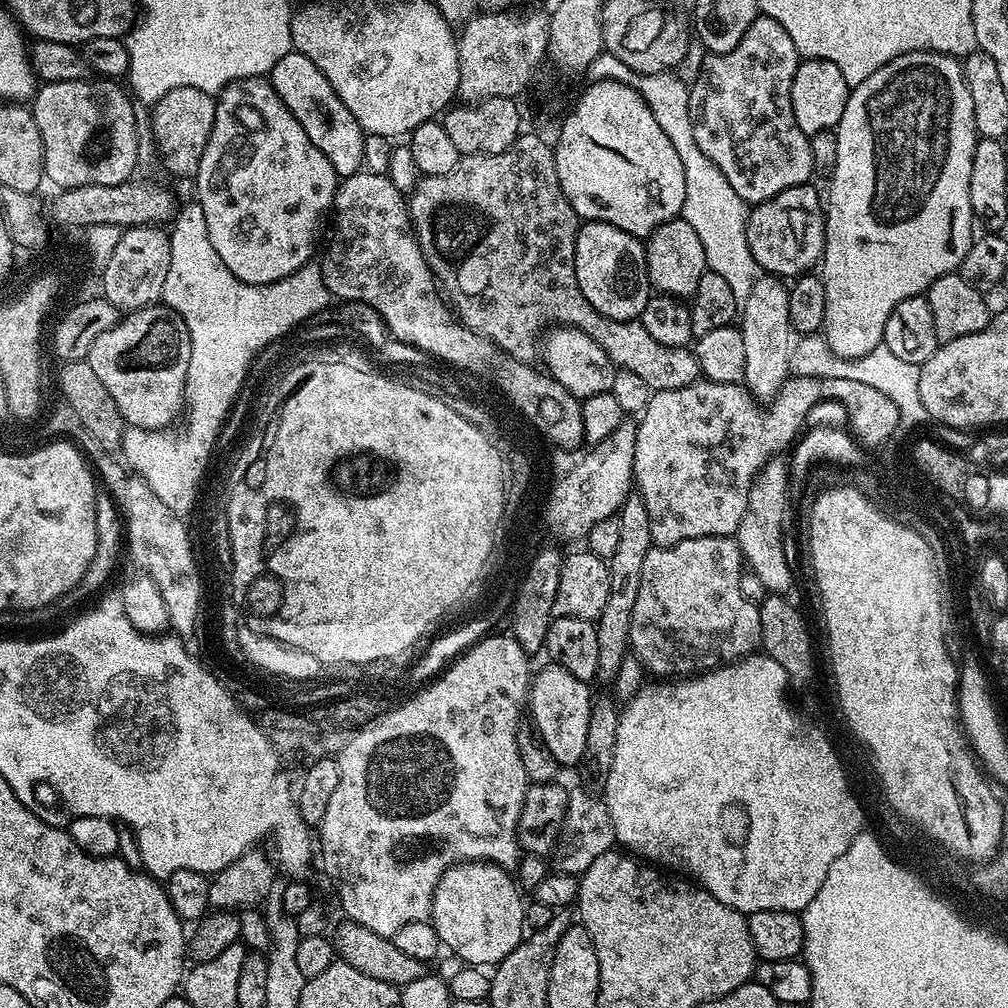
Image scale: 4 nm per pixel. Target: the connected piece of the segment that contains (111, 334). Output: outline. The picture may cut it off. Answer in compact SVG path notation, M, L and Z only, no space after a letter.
M157 302L147 308L129 311L123 318L117 319L116 325L106 334L94 341L86 359L90 366L94 366L94 374L98 374L102 386L110 390L110 398L114 398L114 406L118 406L125 425L167 429L177 423L176 415L179 412L181 415L185 407L184 379L190 362L190 340L182 318L173 308Z

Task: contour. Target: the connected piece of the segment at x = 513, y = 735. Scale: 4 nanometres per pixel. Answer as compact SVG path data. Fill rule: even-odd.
M489 634L483 639L472 645L463 655L459 655L452 660L450 664L439 675L435 677L427 686L421 687L417 691L416 697L413 698L411 704L406 706L395 706L380 717L373 721L373 726L369 732L357 736L356 740L349 744L348 750L344 752L344 757L335 757L338 762L338 787L334 789L334 795L330 797L330 802L326 809L326 814L322 817L322 822L318 826L318 856L324 859L324 872L330 879L336 883L336 892L340 895L340 904L344 907L344 912L349 921L354 924L366 926L366 930L372 930L374 934L391 937L398 934L398 930L402 930L402 926L406 926L408 922L418 922L419 920L428 920L432 915L432 899L434 898L434 890L438 886L438 882L442 878L442 874L447 868L454 864L463 864L469 860L491 860L499 861L500 856L500 824L508 824L514 826L520 821L520 811L524 805L524 795L528 793L528 785L530 783L525 768L522 766L522 754L518 750L518 734L516 733L522 727L520 715L525 715L526 705L528 702L528 690L530 687L530 668L528 672L529 653L522 650L522 646L518 646L518 642L510 634L504 636L496 636L497 634Z

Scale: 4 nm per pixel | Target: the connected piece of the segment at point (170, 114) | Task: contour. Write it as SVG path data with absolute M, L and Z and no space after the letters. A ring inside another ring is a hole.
M182 86L178 90L170 90L170 94L151 105L150 111L159 162L161 160L165 170L176 176L195 177L198 162L202 162L202 150L206 150L210 130L214 126L215 99L202 90L194 90L194 86Z

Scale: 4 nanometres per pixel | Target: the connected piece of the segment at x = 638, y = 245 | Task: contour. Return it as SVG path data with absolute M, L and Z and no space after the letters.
M597 220L581 223L576 231L574 274L586 302L590 302L598 314L606 314L606 318L615 320L634 320L646 310L650 285L645 247L641 237L626 234L626 230L618 230L613 224Z

